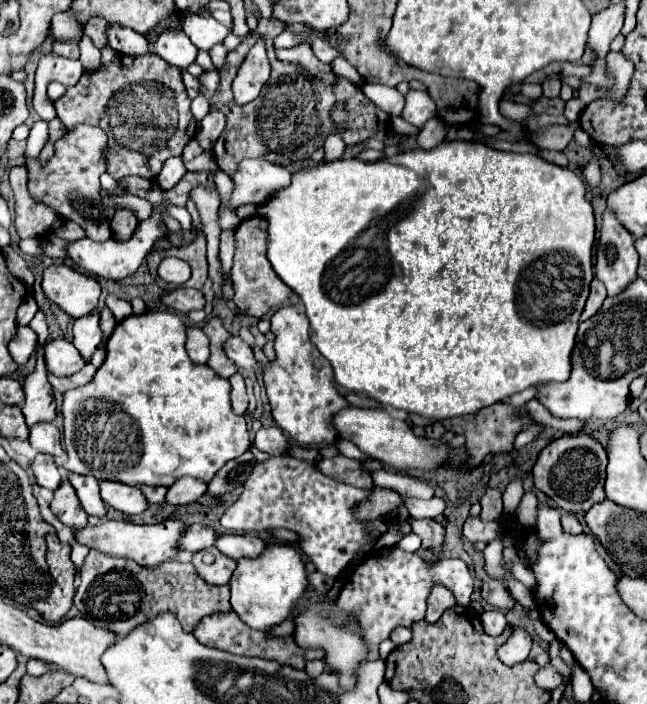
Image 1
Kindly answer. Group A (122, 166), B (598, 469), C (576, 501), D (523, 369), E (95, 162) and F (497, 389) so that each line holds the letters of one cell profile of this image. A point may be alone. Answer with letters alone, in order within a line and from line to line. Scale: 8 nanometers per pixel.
A
B C
D F
E

